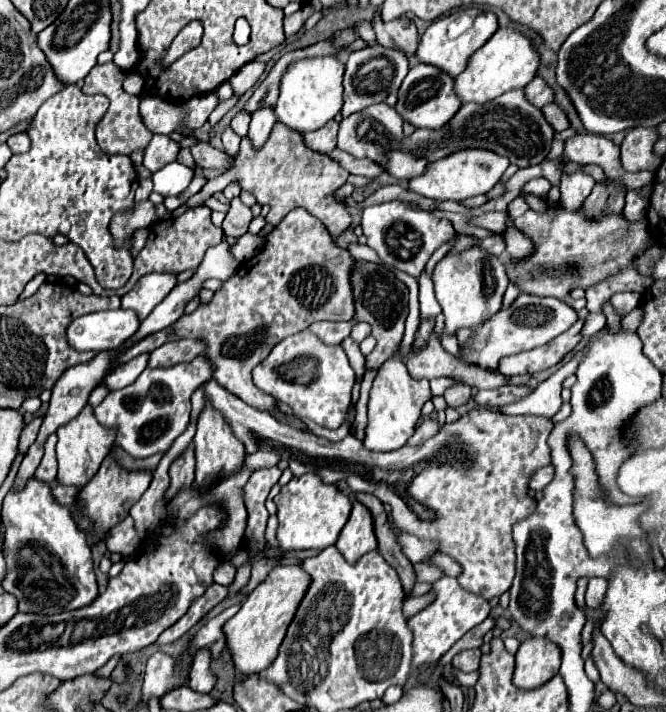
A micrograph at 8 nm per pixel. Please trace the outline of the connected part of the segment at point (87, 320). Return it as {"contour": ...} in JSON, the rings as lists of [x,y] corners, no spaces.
{"contour":[[[95,311],[81,315],[67,327],[67,343],[75,351],[105,351],[119,347],[139,327],[135,313],[117,311]]]}

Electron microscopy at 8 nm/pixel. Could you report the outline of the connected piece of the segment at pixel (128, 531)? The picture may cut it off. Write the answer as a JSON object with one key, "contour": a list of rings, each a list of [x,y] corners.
{"contour":[[[127,517],[127,521],[119,523],[119,525],[111,531],[111,535],[105,537],[105,543],[107,543],[107,549],[109,549],[111,553],[119,551],[119,553],[125,555],[125,559],[131,559],[133,553],[137,551],[139,543],[141,543],[139,537],[137,537],[137,533],[135,533],[135,529],[133,529],[133,519]]]}

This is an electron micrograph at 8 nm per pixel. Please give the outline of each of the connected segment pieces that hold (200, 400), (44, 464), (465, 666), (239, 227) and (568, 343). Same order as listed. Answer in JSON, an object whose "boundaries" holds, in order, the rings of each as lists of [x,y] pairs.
{"boundaries":[[[[199,389],[193,393],[193,397],[191,397],[191,401],[193,401],[193,409],[191,409],[191,419],[197,423],[197,419],[199,419],[199,415],[201,415],[201,411],[203,411],[203,407],[205,407],[205,397],[199,393]]],[[[51,433],[47,443],[45,443],[45,455],[35,471],[35,477],[39,477],[41,481],[53,483],[55,481],[55,473],[57,473],[57,461],[55,461],[55,443],[57,443],[57,435]]],[[[469,649],[469,651],[461,651],[453,657],[453,667],[465,671],[465,673],[471,673],[471,671],[477,671],[479,669],[479,657],[481,657],[481,651],[479,649]]],[[[235,197],[230,202],[227,217],[229,217],[229,219],[223,221],[223,233],[229,235],[229,237],[239,237],[239,235],[243,235],[243,233],[247,231],[247,227],[249,227],[249,221],[253,219],[251,209],[245,207],[239,197]]],[[[577,321],[571,329],[561,333],[556,338],[543,346],[535,347],[531,351],[523,351],[517,355],[503,357],[499,361],[499,371],[503,375],[523,375],[523,373],[539,373],[563,359],[565,353],[569,353],[579,341],[581,341],[581,325],[583,321]]]]}

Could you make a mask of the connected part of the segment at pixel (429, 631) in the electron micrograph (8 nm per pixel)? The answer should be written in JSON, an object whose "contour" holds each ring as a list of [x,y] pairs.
{"contour":[[[441,577],[433,581],[429,593],[433,593],[435,599],[407,621],[409,629],[413,631],[413,669],[439,661],[455,641],[459,641],[469,629],[485,621],[491,611],[491,605],[483,601],[483,597],[461,589],[461,585],[453,577]]]}

